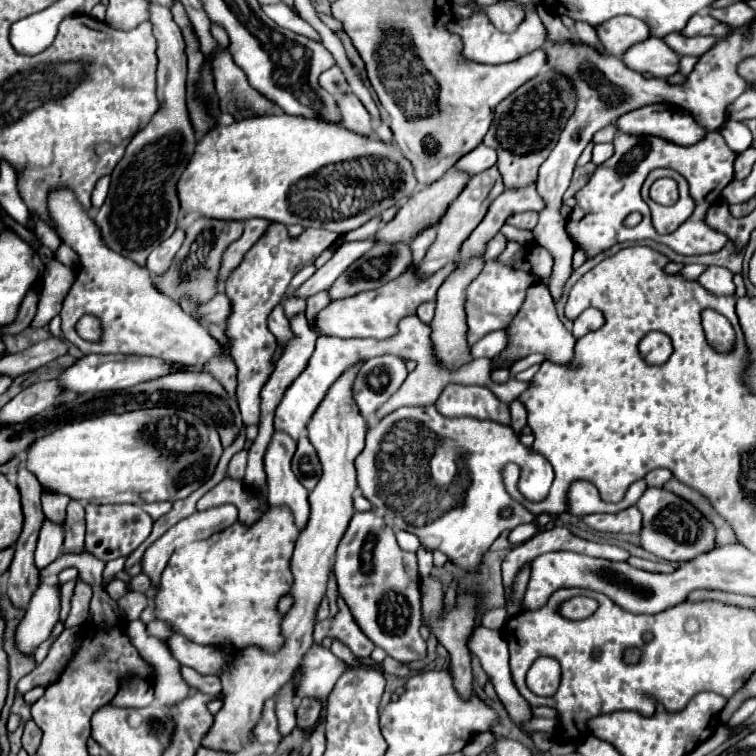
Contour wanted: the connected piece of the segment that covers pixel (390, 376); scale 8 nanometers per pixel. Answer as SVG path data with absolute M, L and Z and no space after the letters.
M386 354L368 360L352 382L352 398L360 414L374 414L406 380L408 372L398 356Z

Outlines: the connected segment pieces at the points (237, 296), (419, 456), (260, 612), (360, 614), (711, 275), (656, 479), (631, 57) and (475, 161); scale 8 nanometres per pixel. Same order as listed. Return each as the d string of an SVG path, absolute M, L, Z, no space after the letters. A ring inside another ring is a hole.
M272 222L266 232L260 236L260 240L248 250L248 256L244 256L240 268L232 272L228 278L228 284L224 286L224 292L232 300L232 320L226 322L226 332L232 342L232 356L238 366L238 388L236 398L240 404L242 420L246 426L260 424L260 390L268 382L270 374L274 372L272 356L278 348L274 334L268 330L268 316L276 304L282 302L290 280L298 270L302 270L308 264L314 264L314 260L336 242L338 234L330 230L314 230L308 228L300 238L290 238L284 224Z
M434 404L404 406L388 414L384 420L380 420L380 424L368 430L366 448L356 458L358 488L362 490L364 498L372 502L374 508L380 508L382 500L384 518L392 528L416 534L424 548L444 552L454 564L458 564L464 570L478 570L482 554L492 546L492 542L504 530L514 530L518 524L526 524L536 518L530 510L526 510L506 492L502 480L502 468L508 462L520 464L522 476L518 486L526 498L538 502L548 494L554 476L552 466L546 460L542 460L542 456L536 456L530 452L530 448L522 446L520 438L514 434L510 426L468 416L448 418L442 416ZM506 506L514 510L514 516L508 520L500 518L500 510Z
M268 506L266 512L252 526L236 522L226 530L192 544L180 546L168 560L160 588L152 600L156 620L170 624L172 632L182 634L190 642L220 646L228 654L236 654L248 646L258 646L264 652L278 652L284 646L284 634L280 620L284 614L278 612L276 604L280 596L292 590L290 558L300 530L294 524L294 516L286 506Z
M356 512L336 550L334 576L338 592L354 614L362 632L394 660L412 662L426 656L426 642L420 636L420 574L416 554L404 552L392 528L374 512Z
M710 266L702 276L700 276L700 282L712 290L714 294L734 294L736 292L736 286L732 282L732 272L728 268L722 268L722 266Z
M652 470L646 474L648 486L658 486L658 488L662 488L670 478L672 478L670 470Z
M650 36L644 44L636 44L636 48L628 50L622 60L636 72L650 72L656 78L668 78L678 72L680 54L670 50L662 38Z
M480 144L476 150L462 156L462 160L456 164L456 168L464 168L472 174L478 174L478 172L492 168L494 164L496 164L496 152L484 144Z

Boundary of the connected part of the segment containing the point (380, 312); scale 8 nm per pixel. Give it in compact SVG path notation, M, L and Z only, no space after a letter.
M454 262L446 264L438 272L426 278L418 278L412 270L406 270L396 280L362 294L356 294L354 298L334 300L322 310L316 318L316 330L326 336L338 336L338 338L376 338L386 340L398 332L398 322L406 316L416 314L416 308L424 302L436 300L436 290L440 284L448 278L448 272L452 272Z

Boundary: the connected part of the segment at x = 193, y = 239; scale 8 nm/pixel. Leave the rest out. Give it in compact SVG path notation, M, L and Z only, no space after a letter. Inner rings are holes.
M204 216L196 218L186 230L186 240L176 254L172 268L164 276L156 276L154 284L164 290L164 294L172 296L172 300L180 300L184 292L196 292L196 296L200 294L200 300L210 300L216 294L216 268L220 268L220 256L232 240L242 236L242 230L244 222L240 220L216 220Z

